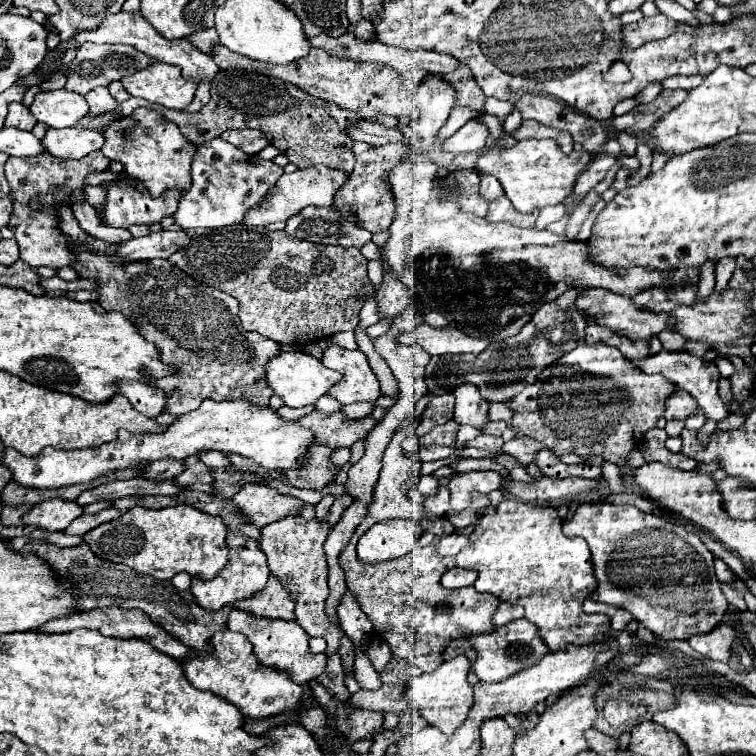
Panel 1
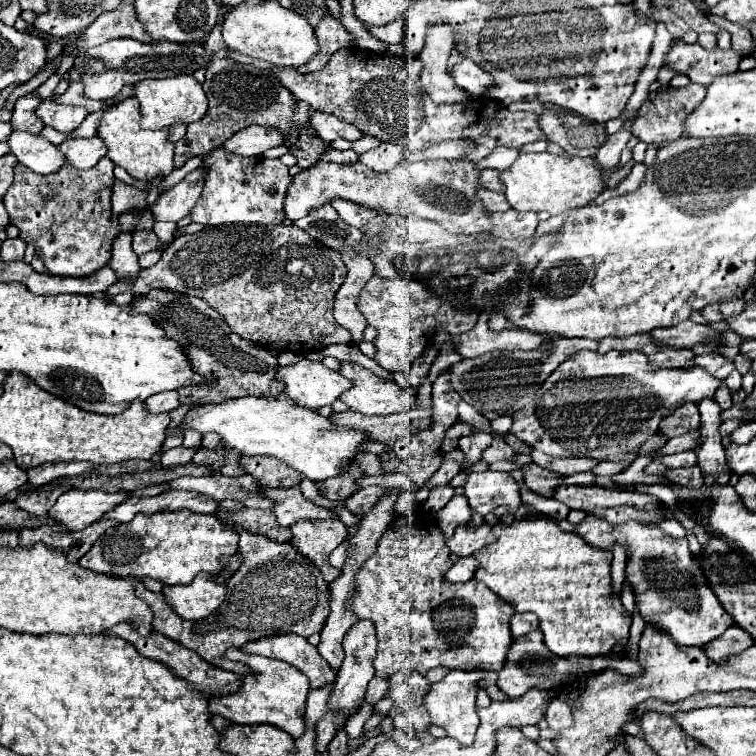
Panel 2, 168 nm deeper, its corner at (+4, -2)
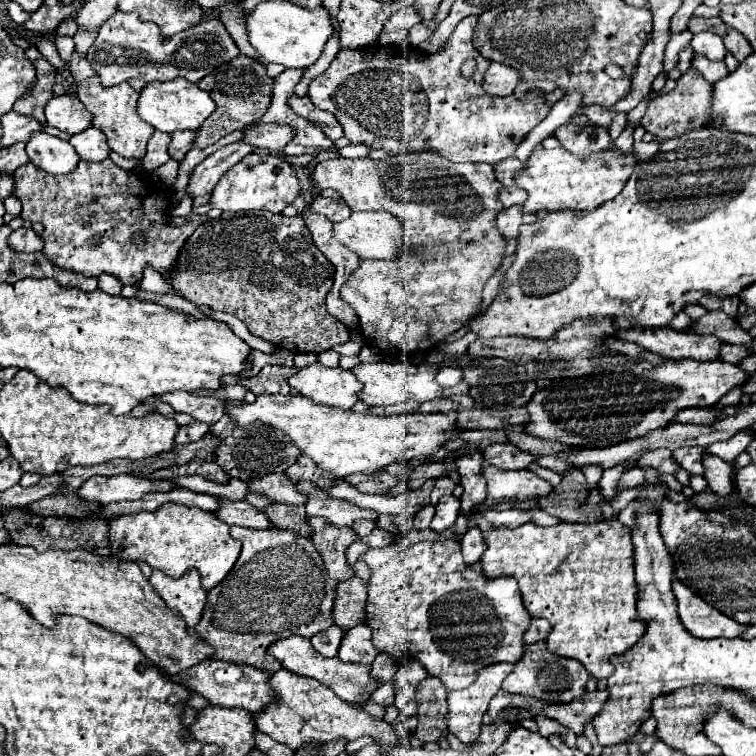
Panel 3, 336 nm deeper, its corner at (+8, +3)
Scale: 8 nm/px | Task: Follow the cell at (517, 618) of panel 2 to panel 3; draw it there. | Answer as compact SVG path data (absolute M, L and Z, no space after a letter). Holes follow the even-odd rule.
M533 618L531 620L531 626L527 630L527 636L525 636L525 642L527 644L535 644L535 642L545 642L547 636L551 634L551 624L543 618Z

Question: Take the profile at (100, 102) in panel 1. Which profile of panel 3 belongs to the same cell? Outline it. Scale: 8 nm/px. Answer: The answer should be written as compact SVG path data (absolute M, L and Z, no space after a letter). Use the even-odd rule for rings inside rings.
M73 52L69 66L71 66L73 78L75 78L75 84L73 84L73 88L71 88L73 92L77 90L77 82L81 82L81 80L85 80L85 78L89 78L89 76L95 74L95 70L93 70L91 64L87 62L87 58L85 58L85 56L79 56L77 52Z

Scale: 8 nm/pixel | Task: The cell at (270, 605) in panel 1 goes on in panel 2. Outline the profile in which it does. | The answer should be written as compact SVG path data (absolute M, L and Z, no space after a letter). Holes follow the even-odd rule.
M239 527L239 553L243 555L243 563L241 567L235 571L235 593L231 593L229 597L231 599L225 599L223 605L221 605L221 611L219 611L219 617L217 613L209 615L203 619L203 623L199 621L185 621L181 619L175 609L165 601L165 595L159 591L159 593L153 593L149 591L143 581L133 581L133 587L135 587L135 593L139 595L139 599L143 599L151 611L153 611L153 629L167 635L167 637L173 637L177 643L185 645L187 649L193 649L199 653L199 657L203 657L207 663L215 665L215 667L223 667L227 671L233 671L237 675L243 675L247 673L247 667L243 667L243 663L233 663L229 659L223 657L223 651L227 647L241 647L243 643L251 641L251 639L261 639L261 637L271 637L271 635L283 635L283 633L299 633L303 637L309 637L313 633L319 633L327 615L329 615L329 595L327 595L327 583L323 581L319 569L309 561L309 559L303 559L303 555L299 555L299 551L295 551L289 543L273 543L269 539L265 539L263 535L251 535L247 533L245 529Z

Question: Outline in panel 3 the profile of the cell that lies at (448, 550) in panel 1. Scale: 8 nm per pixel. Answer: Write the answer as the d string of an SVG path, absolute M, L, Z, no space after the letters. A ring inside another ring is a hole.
M509 508L509 510L485 510L483 518L487 518L493 526L505 526L505 528L515 528L521 526L525 522L531 522L531 514L527 510L519 510L519 508Z

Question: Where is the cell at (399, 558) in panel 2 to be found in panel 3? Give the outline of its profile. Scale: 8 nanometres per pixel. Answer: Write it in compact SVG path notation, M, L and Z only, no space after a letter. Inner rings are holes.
M395 540L385 548L367 550L361 560L371 568L367 624L373 630L373 642L379 652L395 660L415 658L431 676L437 676L447 690L463 690L475 682L477 670L495 662L519 662L523 658L523 634L531 624L531 616L523 606L517 580L499 576L489 580L483 574L483 564L465 564L459 540L425 540L405 546Z

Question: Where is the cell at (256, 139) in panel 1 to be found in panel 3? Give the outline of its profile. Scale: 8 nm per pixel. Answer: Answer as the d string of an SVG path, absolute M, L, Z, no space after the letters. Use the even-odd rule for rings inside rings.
M263 124L249 128L243 136L243 140L255 148L267 148L267 150L281 150L285 148L295 136L295 128L287 124Z

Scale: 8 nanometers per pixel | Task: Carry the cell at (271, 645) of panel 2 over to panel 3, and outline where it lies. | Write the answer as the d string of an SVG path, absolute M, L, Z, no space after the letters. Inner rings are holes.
M301 636L279 640L267 652L271 656L275 656L283 664L285 670L289 670L293 674L299 674L299 676L307 676L307 678L319 680L321 684L331 688L341 700L351 702L351 704L365 704L371 698L371 692L379 686L377 680L369 674L369 666L341 662L339 658L325 658L311 646L311 642L307 638L301 638Z

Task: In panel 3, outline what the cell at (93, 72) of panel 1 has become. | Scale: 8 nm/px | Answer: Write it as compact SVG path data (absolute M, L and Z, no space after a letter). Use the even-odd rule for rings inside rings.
M121 10L107 18L95 44L87 52L87 58L101 76L103 86L115 86L129 78L139 78L145 82L167 82L181 76L189 82L199 82L203 76L211 74L215 68L231 62L237 56L239 48L219 20L199 22L197 26L167 38L161 36L159 26L153 22L141 22L137 14L125 14Z

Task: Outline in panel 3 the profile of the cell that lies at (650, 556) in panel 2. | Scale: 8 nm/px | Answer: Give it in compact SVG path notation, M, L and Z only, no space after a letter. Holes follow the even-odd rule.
M673 582L673 592L679 602L679 616L683 626L697 638L735 638L747 630L745 624L721 614L697 594L693 594L683 582Z

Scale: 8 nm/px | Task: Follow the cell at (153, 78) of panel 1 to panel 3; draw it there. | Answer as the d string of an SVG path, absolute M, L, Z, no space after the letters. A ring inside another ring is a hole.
M175 78L171 82L151 82L143 88L139 102L137 102L139 116L151 124L155 130L161 132L175 132L175 130L199 130L203 122L213 114L215 102L211 96L197 88L197 84L185 80L185 78Z

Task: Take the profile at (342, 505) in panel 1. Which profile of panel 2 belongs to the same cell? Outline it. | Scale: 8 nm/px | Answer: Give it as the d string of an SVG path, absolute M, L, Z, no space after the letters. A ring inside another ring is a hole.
M365 487L365 489L355 491L351 497L347 497L343 501L343 505L345 505L345 509L349 509L355 515L365 515L377 503L381 493L383 493L381 487Z

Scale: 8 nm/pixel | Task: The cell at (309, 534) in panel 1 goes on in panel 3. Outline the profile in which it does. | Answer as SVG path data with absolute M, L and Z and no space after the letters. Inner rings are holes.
M309 518L309 526L313 528L313 544L323 556L327 572L335 580L349 580L355 576L353 568L347 564L345 550L357 540L357 532L347 526L333 526L325 518Z

